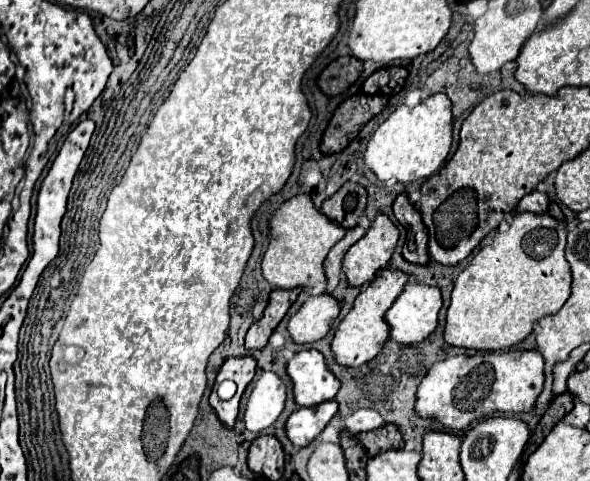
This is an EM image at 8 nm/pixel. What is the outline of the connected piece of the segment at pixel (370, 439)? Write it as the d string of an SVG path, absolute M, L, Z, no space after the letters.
M386 423L380 429L368 431L368 433L360 433L358 441L362 443L362 447L366 449L366 453L370 457L388 451L388 449L402 449L402 435L398 435L398 427L394 423Z

